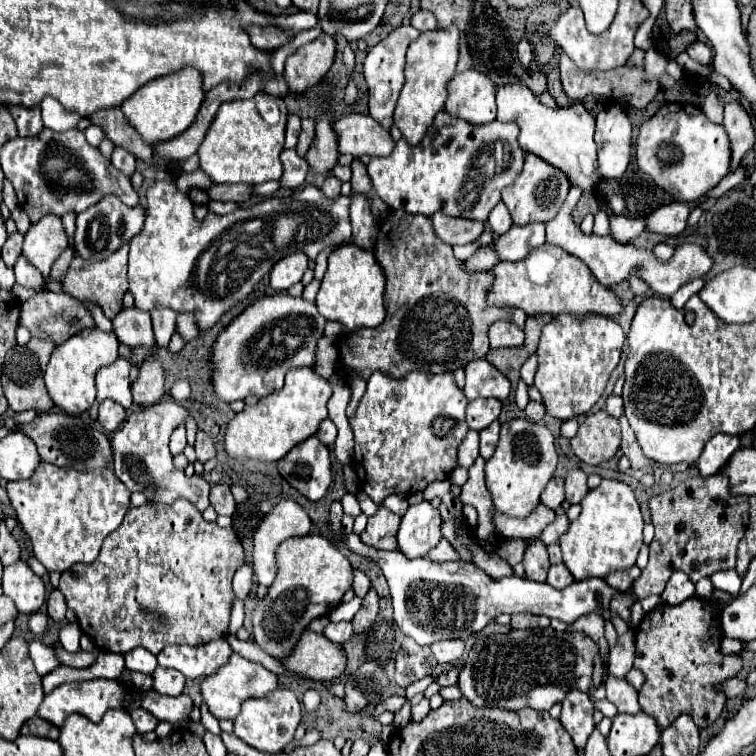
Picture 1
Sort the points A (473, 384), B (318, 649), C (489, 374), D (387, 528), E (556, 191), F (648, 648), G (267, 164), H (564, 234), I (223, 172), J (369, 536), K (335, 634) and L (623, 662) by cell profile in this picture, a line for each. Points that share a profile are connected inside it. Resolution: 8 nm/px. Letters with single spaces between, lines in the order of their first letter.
A C
B
D J
E
F
G I
H
K
L

